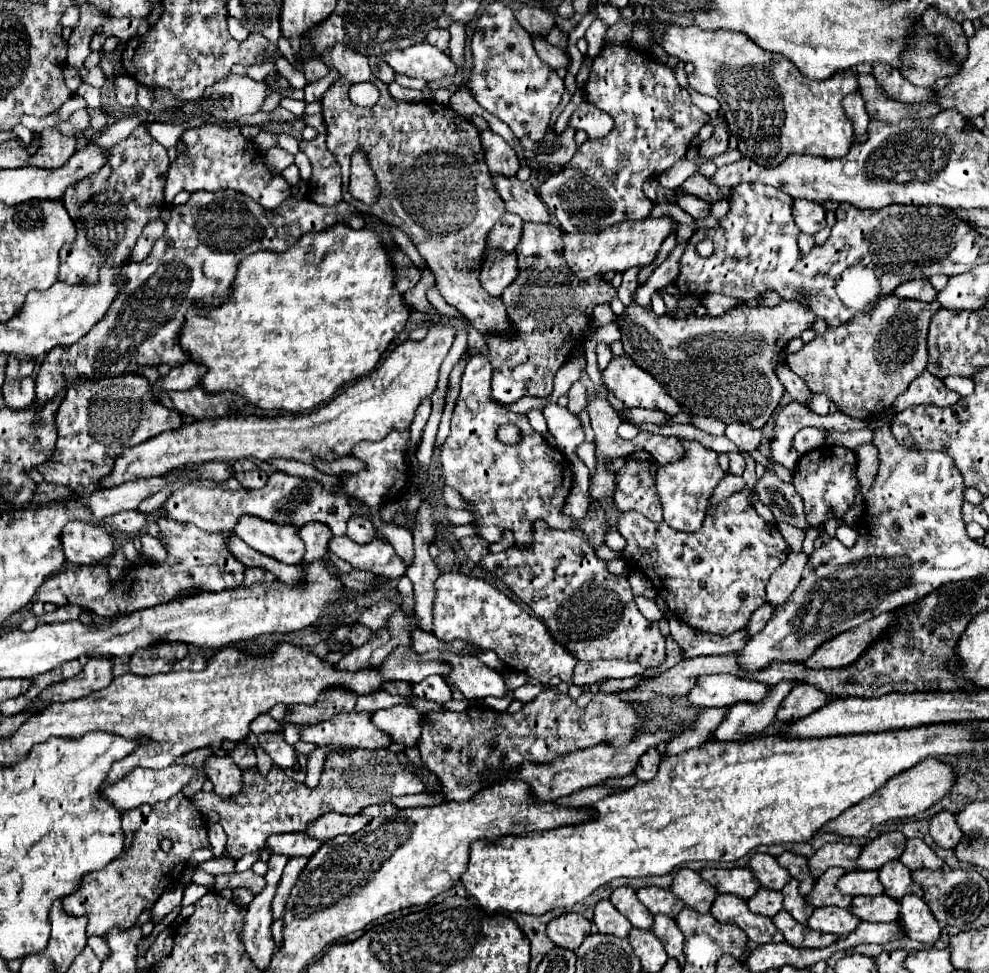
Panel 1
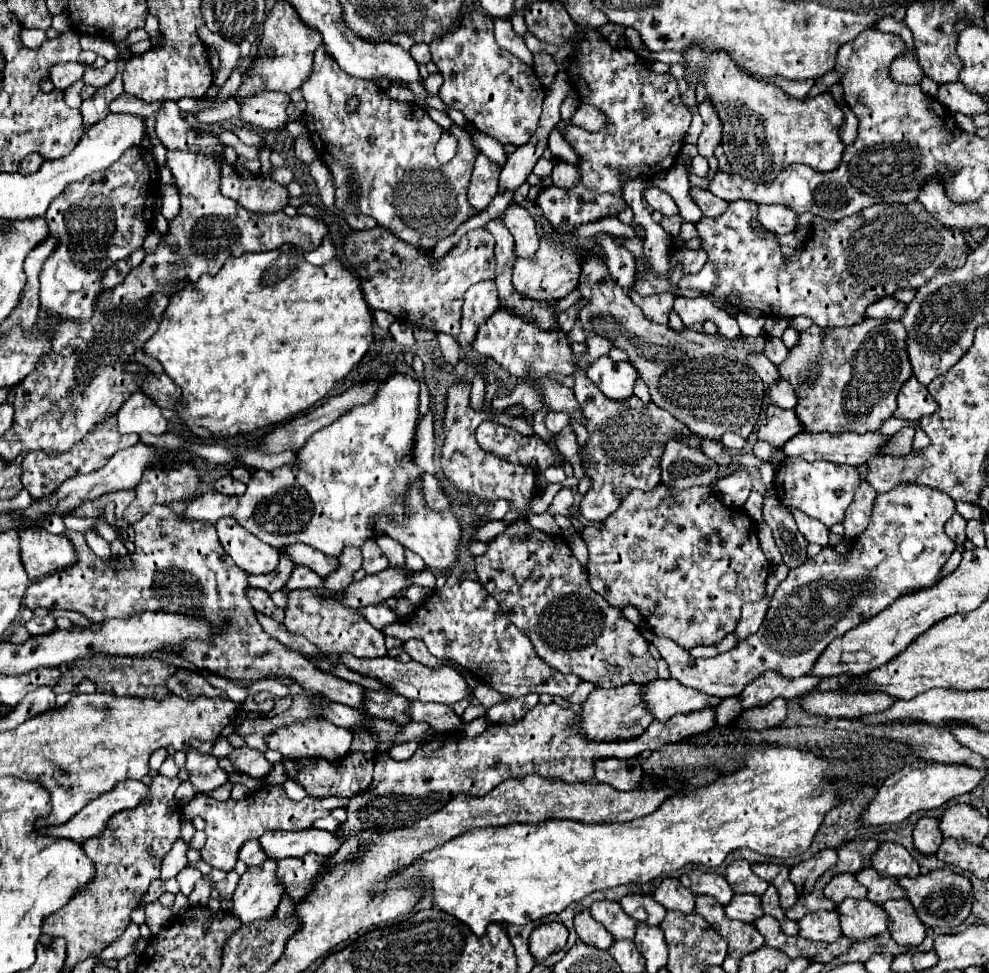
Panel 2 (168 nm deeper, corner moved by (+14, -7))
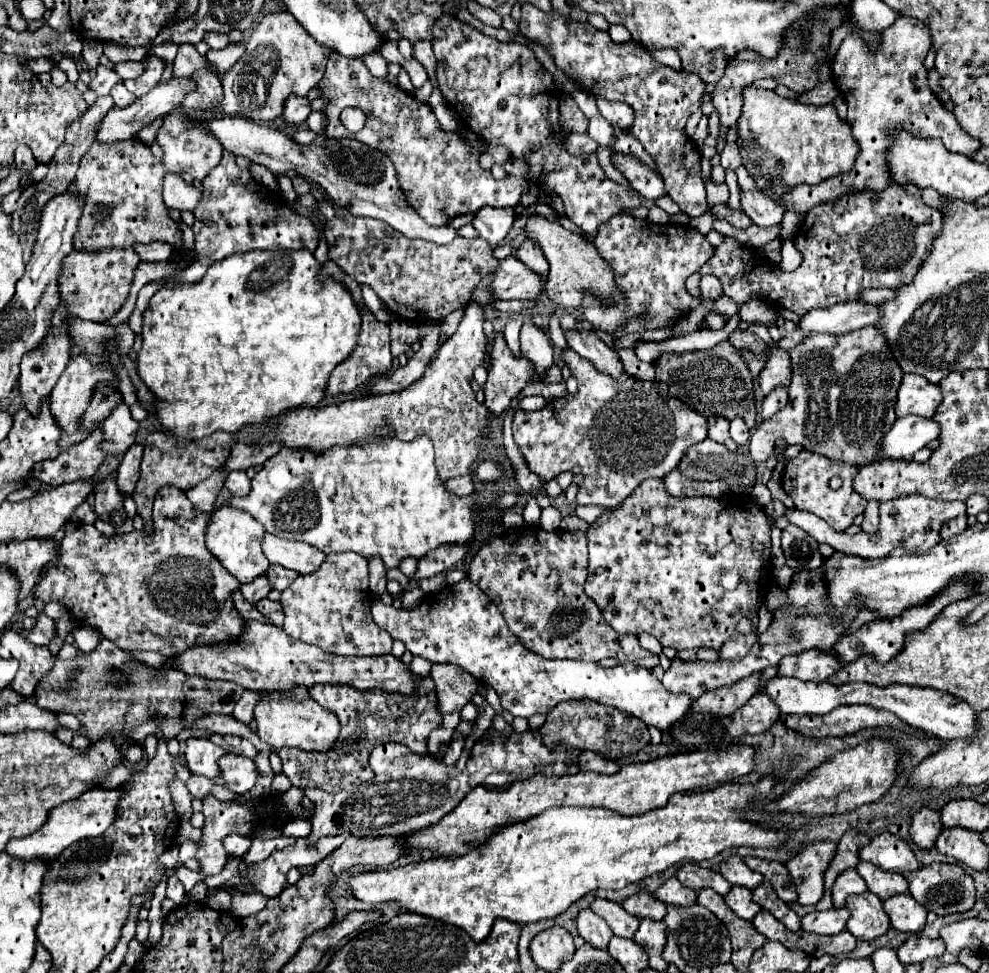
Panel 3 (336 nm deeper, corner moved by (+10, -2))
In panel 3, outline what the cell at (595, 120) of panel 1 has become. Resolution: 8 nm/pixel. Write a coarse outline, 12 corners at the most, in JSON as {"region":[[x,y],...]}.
{"region":[[599,98],[599,114],[625,130],[633,124],[633,110],[623,102]]}

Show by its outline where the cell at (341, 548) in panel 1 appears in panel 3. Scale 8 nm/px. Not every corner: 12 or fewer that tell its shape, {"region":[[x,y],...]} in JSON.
{"region":[[265,534],[271,564],[311,574],[327,556],[311,544]]}

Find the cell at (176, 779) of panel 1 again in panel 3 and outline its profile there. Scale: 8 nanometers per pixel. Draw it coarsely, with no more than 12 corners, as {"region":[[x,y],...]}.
{"region":[[93,788],[49,812],[47,822],[5,852],[57,858],[101,836],[121,788]]}

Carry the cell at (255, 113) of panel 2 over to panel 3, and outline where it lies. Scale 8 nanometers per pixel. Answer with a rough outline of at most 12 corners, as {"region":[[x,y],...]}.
{"region":[[289,96],[285,100],[287,124],[301,124],[307,120],[311,108],[307,98]]}

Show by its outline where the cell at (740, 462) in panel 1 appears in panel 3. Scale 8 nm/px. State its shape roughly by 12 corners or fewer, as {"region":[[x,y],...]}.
{"region":[[709,420],[709,438],[721,442],[731,452],[737,444],[729,438],[729,422]]}

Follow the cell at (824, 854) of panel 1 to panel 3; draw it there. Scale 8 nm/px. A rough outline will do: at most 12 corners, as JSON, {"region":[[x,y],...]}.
{"region":[[815,842],[787,862],[799,904],[817,904],[837,844]]}

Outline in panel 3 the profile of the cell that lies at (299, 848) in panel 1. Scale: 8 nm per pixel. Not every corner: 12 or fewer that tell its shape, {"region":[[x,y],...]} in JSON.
{"region":[[227,836],[225,850],[243,858],[249,852],[251,838]]}

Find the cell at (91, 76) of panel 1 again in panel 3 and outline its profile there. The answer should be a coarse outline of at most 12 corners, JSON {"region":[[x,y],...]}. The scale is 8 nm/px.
{"region":[[119,62],[113,66],[121,80],[137,78],[141,62]]}

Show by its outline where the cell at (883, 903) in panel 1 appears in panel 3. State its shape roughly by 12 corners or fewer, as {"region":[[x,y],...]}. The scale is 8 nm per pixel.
{"region":[[873,892],[849,896],[847,930],[873,940],[889,928]]}

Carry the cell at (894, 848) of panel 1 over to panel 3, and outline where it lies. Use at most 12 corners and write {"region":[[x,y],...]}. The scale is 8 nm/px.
{"region":[[845,832],[825,872],[825,894],[813,906],[789,904],[797,916],[833,908],[831,886],[843,870],[859,864],[859,850],[871,842]]}

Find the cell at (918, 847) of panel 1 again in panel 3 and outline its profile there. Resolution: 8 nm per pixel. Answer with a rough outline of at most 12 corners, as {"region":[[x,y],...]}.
{"region":[[883,832],[861,848],[861,860],[911,872],[919,862],[909,844]]}

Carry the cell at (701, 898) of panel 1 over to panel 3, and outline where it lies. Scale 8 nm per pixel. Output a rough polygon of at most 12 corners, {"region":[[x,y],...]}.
{"region":[[671,876],[655,898],[665,904],[691,906],[697,900],[693,888]]}

